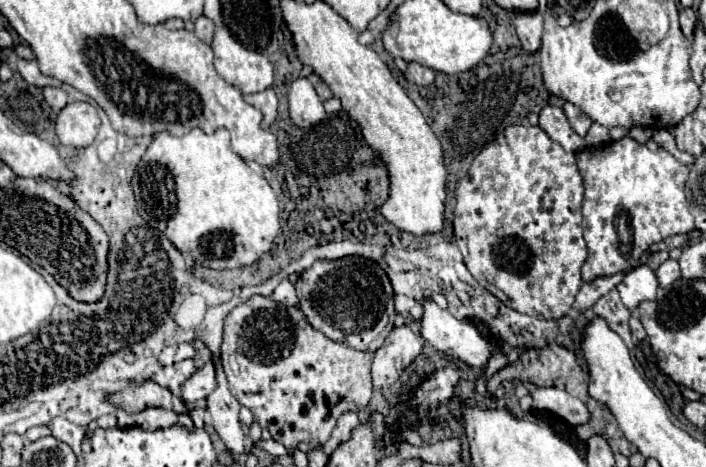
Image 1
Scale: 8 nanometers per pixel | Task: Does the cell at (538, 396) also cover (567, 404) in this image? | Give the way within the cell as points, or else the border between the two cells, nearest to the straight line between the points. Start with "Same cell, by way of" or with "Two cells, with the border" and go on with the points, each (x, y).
Same cell, by way of (555, 395)

